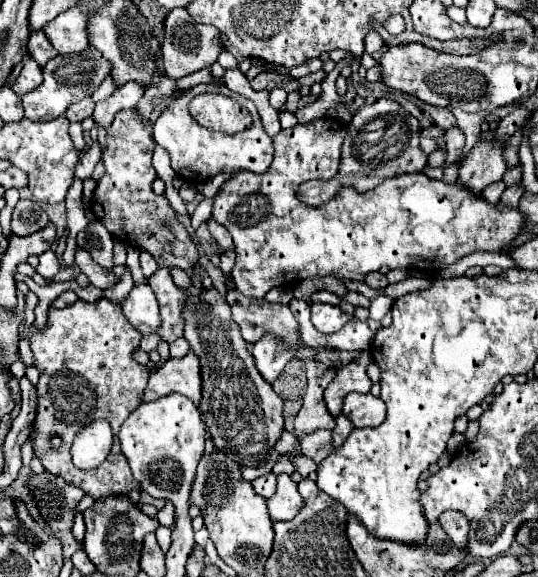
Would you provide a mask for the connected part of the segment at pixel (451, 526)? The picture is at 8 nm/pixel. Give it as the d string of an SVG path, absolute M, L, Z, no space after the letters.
M446 511L446 513L442 513L440 525L442 525L442 529L450 535L450 539L458 547L466 545L466 537L468 537L470 525L468 525L468 519L462 513L458 513L458 511Z

